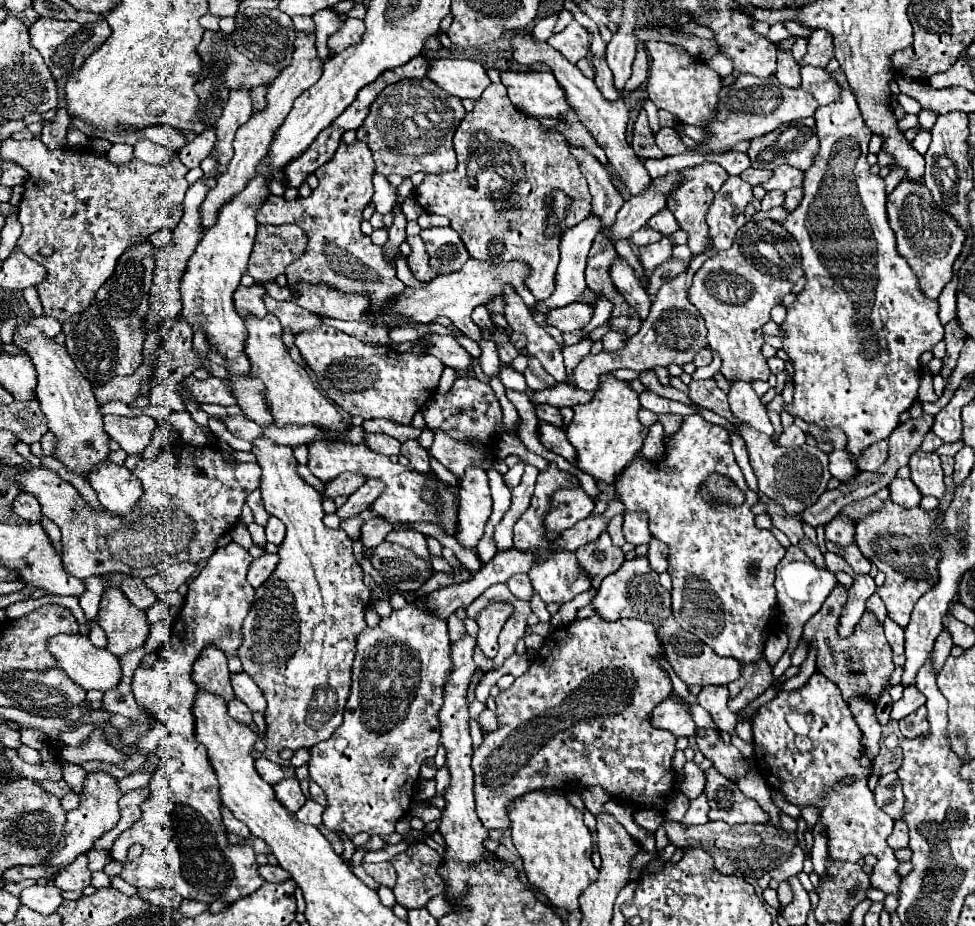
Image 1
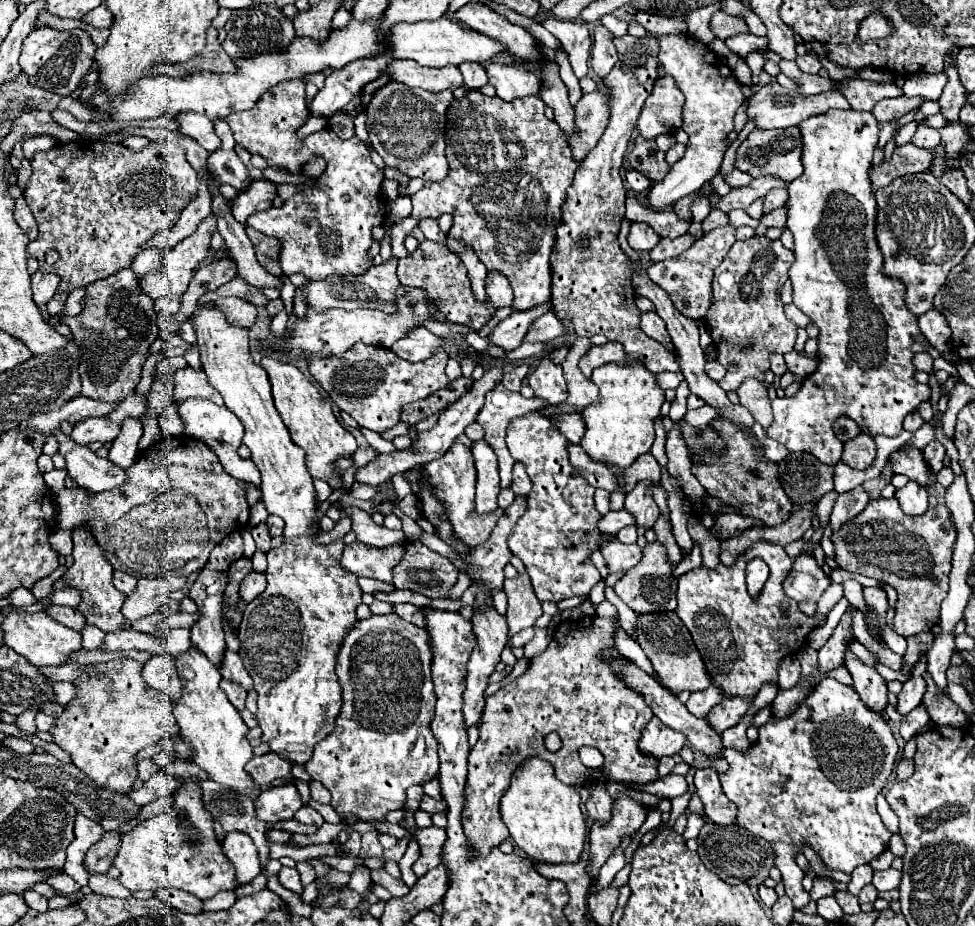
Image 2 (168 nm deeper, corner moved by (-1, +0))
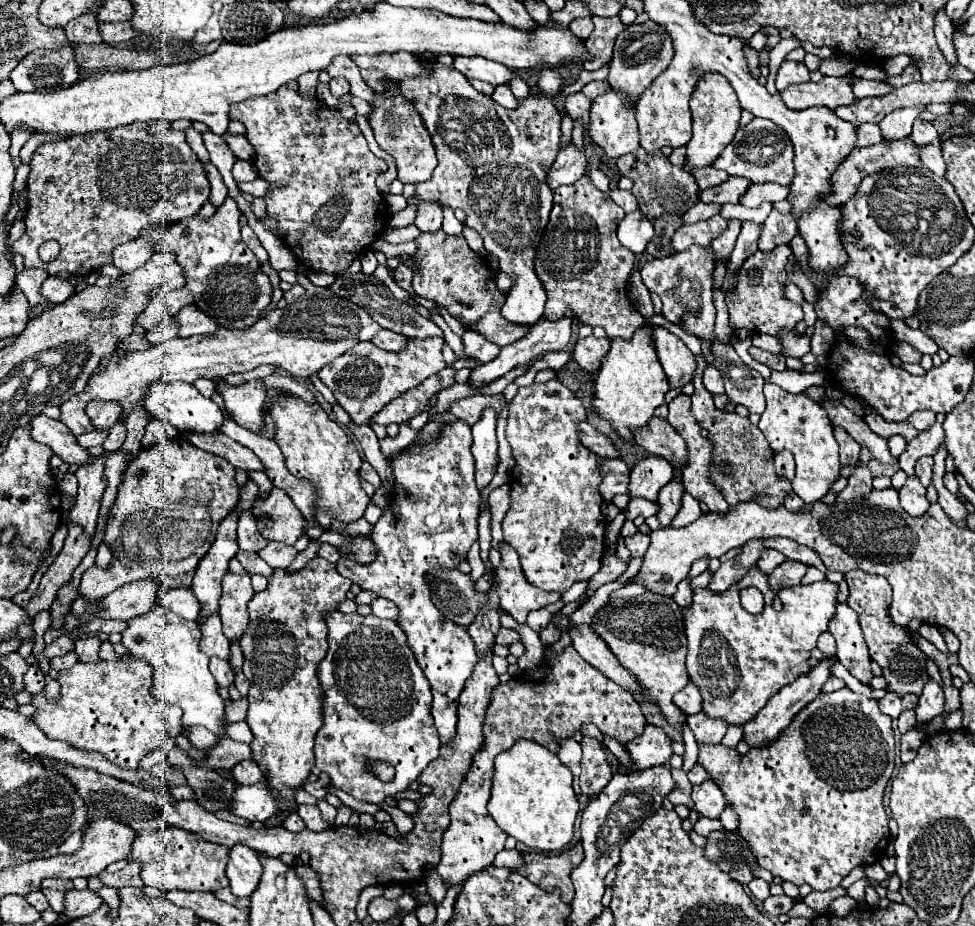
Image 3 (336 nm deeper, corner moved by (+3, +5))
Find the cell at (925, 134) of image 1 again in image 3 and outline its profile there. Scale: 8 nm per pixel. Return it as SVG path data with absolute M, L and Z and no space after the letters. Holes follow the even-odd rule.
M916 119L914 121L914 129L910 133L912 141L918 143L918 145L926 145L926 143L934 143L936 137L938 137L938 131L934 129L932 123L928 121L922 121L922 119Z

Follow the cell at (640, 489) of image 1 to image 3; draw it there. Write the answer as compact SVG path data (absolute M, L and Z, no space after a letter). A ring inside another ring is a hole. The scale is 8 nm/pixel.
M756 567L726 593L714 595L708 589L694 591L690 609L684 609L688 639L686 669L704 699L704 713L712 719L724 719L726 725L744 725L784 685L808 673L812 669L808 663L810 651L836 613L836 591L838 585L827 580L782 589L778 597L784 609L774 611L776 593L768 587L768 575ZM744 587L756 587L764 595L762 613L750 615L742 609L740 591Z

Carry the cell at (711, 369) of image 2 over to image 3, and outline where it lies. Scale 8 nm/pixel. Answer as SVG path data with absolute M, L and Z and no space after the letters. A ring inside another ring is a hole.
M706 367L704 369L704 375L702 375L702 381L704 381L704 389L708 389L710 395L724 393L724 383L722 383L722 377L720 377L720 371L718 369Z

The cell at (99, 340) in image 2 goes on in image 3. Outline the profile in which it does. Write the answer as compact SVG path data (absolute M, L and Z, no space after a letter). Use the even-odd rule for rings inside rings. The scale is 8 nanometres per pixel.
M88 403L88 409L86 409L94 429L98 431L108 431L112 429L112 425L120 419L120 413L122 413L122 407L118 403Z

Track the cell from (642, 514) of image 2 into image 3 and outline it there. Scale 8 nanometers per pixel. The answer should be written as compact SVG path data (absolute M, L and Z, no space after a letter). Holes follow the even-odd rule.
M644 457L640 459L630 473L630 495L632 497L646 497L656 501L658 491L672 481L674 465L664 457Z

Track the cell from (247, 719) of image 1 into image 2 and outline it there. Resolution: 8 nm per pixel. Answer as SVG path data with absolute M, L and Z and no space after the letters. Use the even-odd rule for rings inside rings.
M222 680L222 682L220 682L220 688L226 692L228 700L234 704L234 708L236 708L238 712L242 712L242 710L246 708L246 706L244 706L244 702L246 702L246 692L244 692L242 686L236 686L236 684L230 682L230 680Z

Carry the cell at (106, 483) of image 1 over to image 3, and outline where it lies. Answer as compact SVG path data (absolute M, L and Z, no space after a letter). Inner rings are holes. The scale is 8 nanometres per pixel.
M42 413L30 421L30 435L34 437L34 441L48 445L58 457L62 457L64 463L84 465L92 459L92 455L76 443L76 437L68 427Z

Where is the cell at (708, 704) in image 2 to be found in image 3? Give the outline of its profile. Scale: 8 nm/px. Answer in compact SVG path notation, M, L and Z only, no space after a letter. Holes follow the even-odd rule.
M688 683L680 693L676 693L672 701L686 715L696 715L702 711L702 697L700 697L696 685L692 685L692 683Z

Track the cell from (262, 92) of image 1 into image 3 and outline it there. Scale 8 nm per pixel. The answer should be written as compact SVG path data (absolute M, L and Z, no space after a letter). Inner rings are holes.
M296 81L282 85L276 93L254 97L252 101L242 101L240 105L230 105L230 119L238 119L246 125L246 139L254 147L254 165L260 177L270 183L264 197L268 217L262 221L274 233L282 235L284 243L304 267L340 275L362 249L376 241L378 233L382 233L386 225L382 219L388 217L386 201L376 187L376 177L384 173L388 165L368 149L356 121L340 117L338 111L332 111L320 99L300 97Z

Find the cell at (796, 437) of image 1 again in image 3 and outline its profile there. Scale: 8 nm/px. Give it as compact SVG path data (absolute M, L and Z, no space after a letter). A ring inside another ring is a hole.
M788 451L776 453L774 455L774 467L776 467L778 477L792 481L792 477L794 477L794 457L792 457L792 453L788 453Z

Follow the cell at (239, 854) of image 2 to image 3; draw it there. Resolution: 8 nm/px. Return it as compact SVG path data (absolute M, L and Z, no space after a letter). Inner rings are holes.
M234 845L230 851L226 875L230 879L230 889L236 897L250 897L262 875L262 865L256 851L246 845Z

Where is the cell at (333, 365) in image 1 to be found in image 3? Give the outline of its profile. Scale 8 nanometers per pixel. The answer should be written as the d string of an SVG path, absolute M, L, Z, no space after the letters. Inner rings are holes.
M440 337L410 339L408 347L404 347L398 353L390 353L390 351L378 349L372 343L360 343L356 345L356 353L344 353L336 361L322 367L320 379L328 385L336 401L350 415L350 419L356 425L364 425L392 399L400 397L408 389L420 385L424 379L428 379L430 375L446 367L442 359L442 345L444 345L444 339Z

